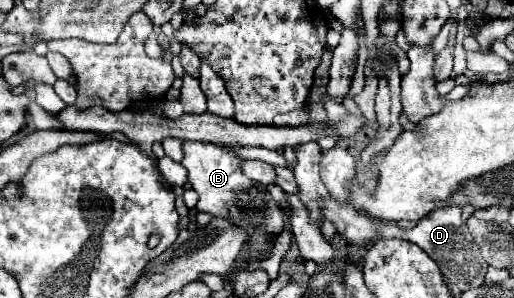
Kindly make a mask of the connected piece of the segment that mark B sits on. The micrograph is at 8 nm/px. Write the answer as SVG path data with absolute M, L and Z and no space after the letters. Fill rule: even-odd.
M183 141L183 151L185 151L183 167L189 171L189 183L193 191L199 195L197 211L211 213L213 217L231 217L231 221L239 221L239 225L247 225L247 229L253 225L251 241L247 241L253 243L249 245L249 251L253 257L259 257L259 253L267 253L273 245L271 239L283 231L283 211L275 201L271 201L267 189L259 187L255 181L247 179L241 173L239 169L241 159L227 147ZM251 193L263 193L263 195L251 195Z

